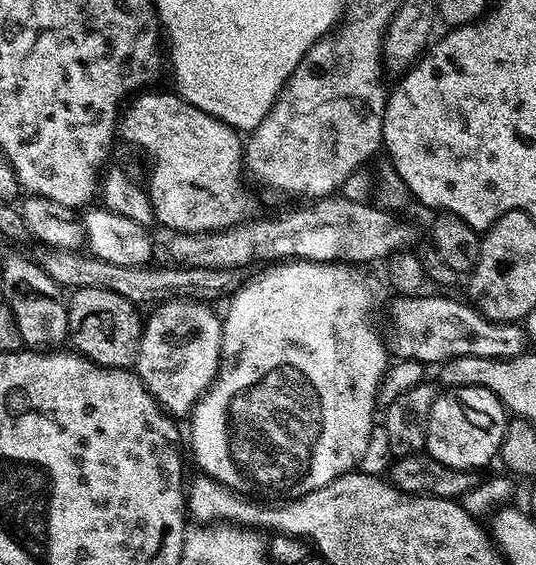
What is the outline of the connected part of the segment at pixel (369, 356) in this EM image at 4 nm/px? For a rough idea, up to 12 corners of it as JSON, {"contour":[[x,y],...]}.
{"contour":[[351,265],[231,295],[201,475],[291,500],[357,469],[390,354]]}

